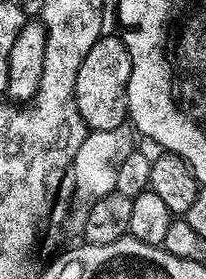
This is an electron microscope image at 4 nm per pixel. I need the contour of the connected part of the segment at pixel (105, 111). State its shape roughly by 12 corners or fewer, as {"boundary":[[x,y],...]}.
{"boundary":[[103,34],[76,73],[76,109],[90,131],[127,122],[132,61]]}

